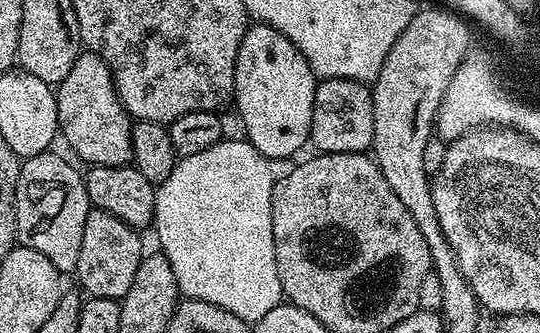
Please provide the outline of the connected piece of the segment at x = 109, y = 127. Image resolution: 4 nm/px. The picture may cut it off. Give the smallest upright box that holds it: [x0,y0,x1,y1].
[56,51,133,165]

